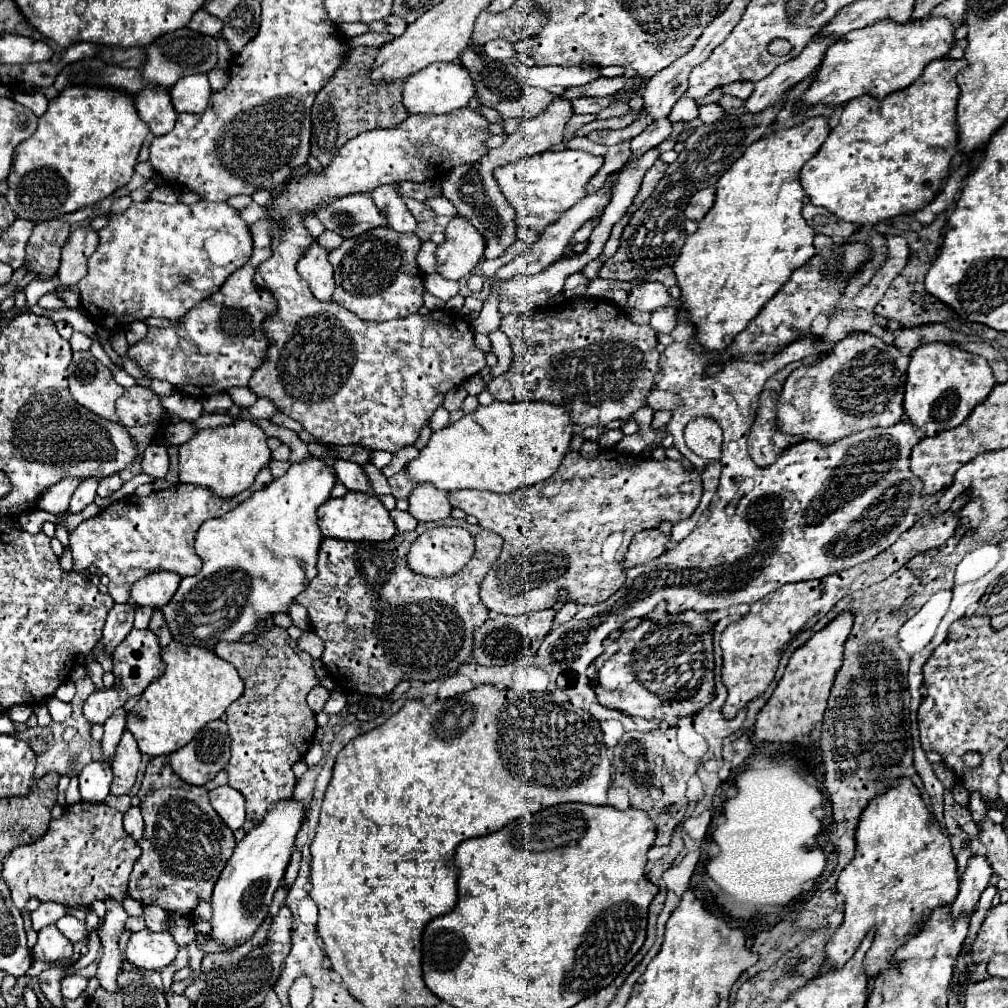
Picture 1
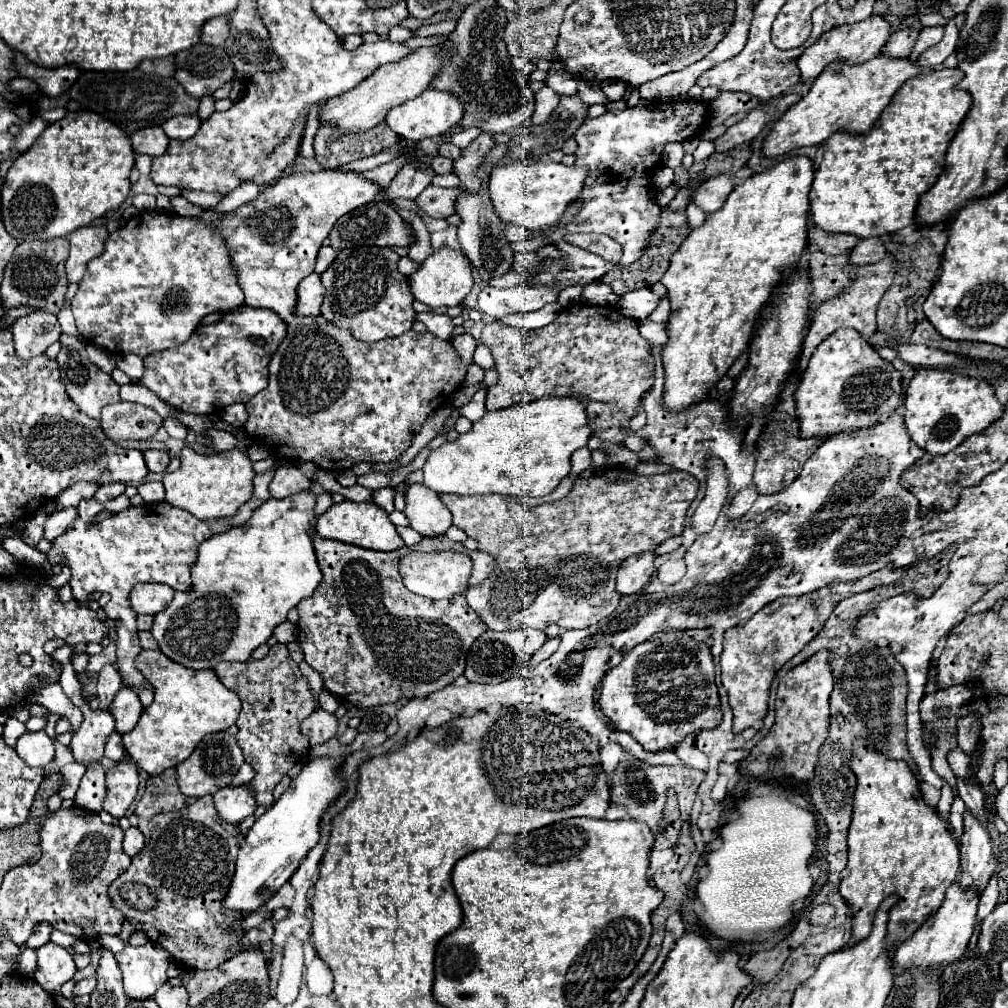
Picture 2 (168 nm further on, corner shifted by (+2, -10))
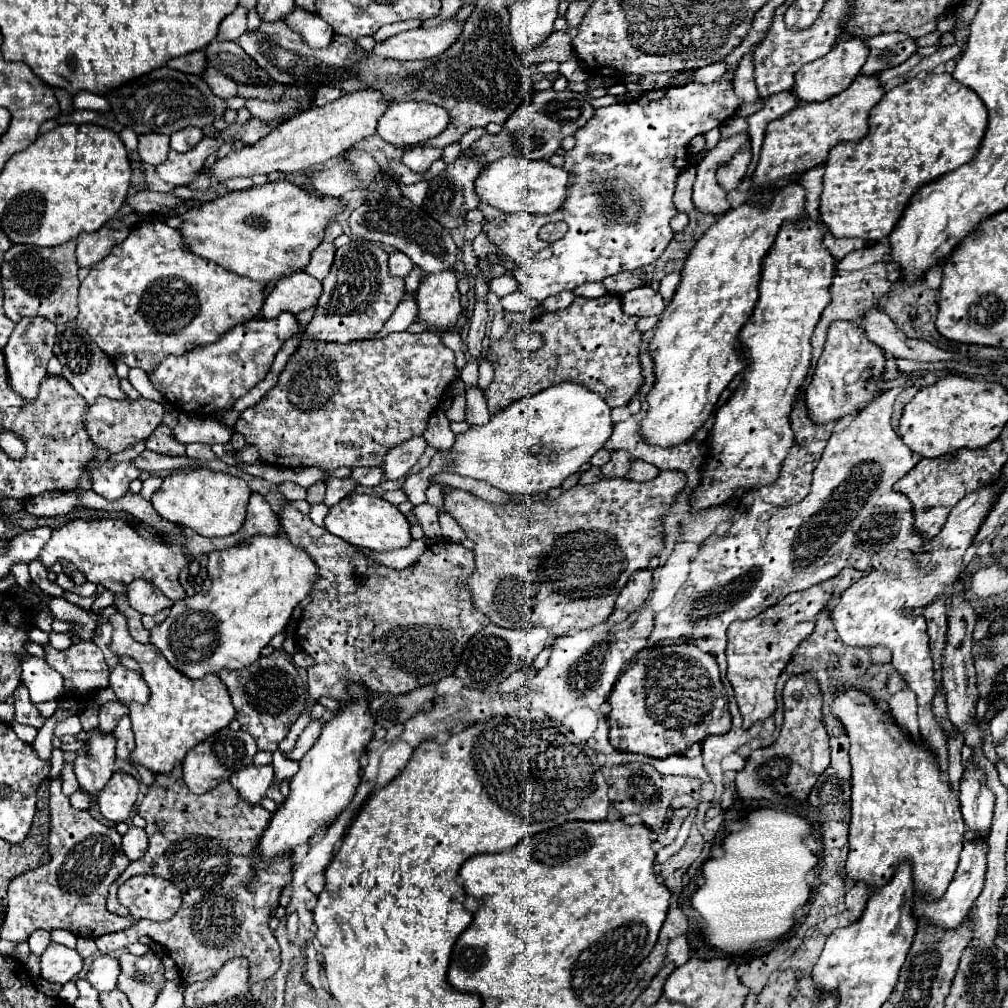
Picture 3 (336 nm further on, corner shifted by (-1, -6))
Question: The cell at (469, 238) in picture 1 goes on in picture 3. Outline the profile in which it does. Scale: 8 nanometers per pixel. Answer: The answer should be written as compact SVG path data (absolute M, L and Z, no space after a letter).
M440 271L438 275L422 277L416 291L416 303L420 321L426 321L432 331L452 329L462 311L456 271Z

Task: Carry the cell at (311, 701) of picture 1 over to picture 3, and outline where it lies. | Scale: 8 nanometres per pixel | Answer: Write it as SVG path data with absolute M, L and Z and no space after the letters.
M314 719L314 721L310 721L308 725L306 725L306 729L300 733L300 737L298 737L298 741L296 741L296 747L294 747L294 751L292 753L288 753L286 757L288 759L294 759L294 761L300 761L302 757L304 757L304 753L314 745L314 741L318 739L318 735L320 735L320 729L322 729L322 725L324 725L326 721L324 719Z

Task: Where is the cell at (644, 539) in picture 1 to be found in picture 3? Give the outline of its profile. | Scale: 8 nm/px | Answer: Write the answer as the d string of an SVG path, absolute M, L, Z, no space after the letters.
M638 569L632 573L628 583L622 587L616 599L616 607L636 611L642 607L650 591L652 591L652 569Z

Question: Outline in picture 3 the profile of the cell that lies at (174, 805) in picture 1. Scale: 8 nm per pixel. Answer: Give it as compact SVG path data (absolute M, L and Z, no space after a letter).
M178 765L172 773L156 775L138 807L138 815L146 819L150 847L144 857L132 861L110 885L108 911L128 915L116 897L116 889L138 873L154 873L170 879L182 891L182 907L168 921L154 923L140 919L120 933L98 937L98 951L114 953L146 935L166 949L186 983L212 977L228 959L238 955L250 961L250 983L274 975L280 967L280 947L268 921L278 907L280 889L292 879L292 859L284 857L282 861L264 865L250 855L272 813L264 811L262 805L244 803L228 781L202 795L190 793L182 779L182 765Z

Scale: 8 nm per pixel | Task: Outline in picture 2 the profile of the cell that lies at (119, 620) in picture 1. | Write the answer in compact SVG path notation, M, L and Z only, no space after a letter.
M105 665L101 671L99 671L99 677L97 677L97 697L99 697L99 709L107 711L113 703L113 697L115 697L115 691L119 691L119 685L123 685L121 681L121 675L117 673L115 667L111 665Z

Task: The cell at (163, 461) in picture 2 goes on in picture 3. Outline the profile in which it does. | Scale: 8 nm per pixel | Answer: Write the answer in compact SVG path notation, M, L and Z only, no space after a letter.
M164 425L158 427L158 431L154 431L154 435L150 435L150 439L146 441L146 449L154 451L154 453L162 453L162 455L174 455L174 457L186 455L186 447L182 443L178 443L176 439L172 439L172 431Z

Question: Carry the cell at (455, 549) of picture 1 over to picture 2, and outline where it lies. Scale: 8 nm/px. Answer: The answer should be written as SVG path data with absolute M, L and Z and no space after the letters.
M619 467L609 469L589 479L577 479L567 497L555 503L543 503L537 507L523 507L519 501L505 495L439 495L445 507L453 513L453 525L467 533L467 537L479 543L479 551L495 557L495 571L481 583L469 585L471 559L459 553L409 553L399 561L403 583L409 591L429 597L445 599L463 593L469 607L481 617L481 621L495 631L511 631L521 627L545 629L559 625L561 629L587 629L601 619L609 617L619 605L621 595L615 591L615 577L619 565L643 551L655 551L669 537L677 537L683 531L685 513L695 499L699 481L683 471L669 471L663 475L639 477L633 471Z

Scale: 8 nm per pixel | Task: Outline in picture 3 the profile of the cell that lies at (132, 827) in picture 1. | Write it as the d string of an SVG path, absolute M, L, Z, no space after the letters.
M130 827L128 833L122 839L122 851L130 861L140 859L148 849L148 837L146 831L140 827Z

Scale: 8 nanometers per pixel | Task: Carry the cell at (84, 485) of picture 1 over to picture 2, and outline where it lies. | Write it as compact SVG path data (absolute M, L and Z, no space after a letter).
M63 509L59 513L53 513L47 521L45 521L45 529L43 529L43 539L53 541L55 537L59 537L79 515L75 515L75 509Z

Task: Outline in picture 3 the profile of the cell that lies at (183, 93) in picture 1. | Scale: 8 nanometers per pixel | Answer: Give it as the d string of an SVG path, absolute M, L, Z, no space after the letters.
M184 127L182 131L176 131L174 135L170 135L170 147L174 151L188 151L192 149L198 141L202 139L202 129L200 127Z

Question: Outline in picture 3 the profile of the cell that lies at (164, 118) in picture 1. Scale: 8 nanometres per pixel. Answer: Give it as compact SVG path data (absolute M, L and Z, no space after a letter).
M154 133L138 135L138 153L144 163L160 165L162 161L166 161L168 151L170 151L168 135L154 135Z

